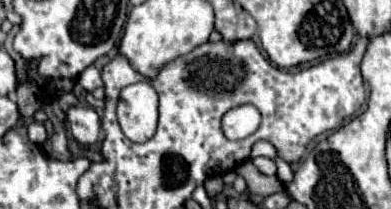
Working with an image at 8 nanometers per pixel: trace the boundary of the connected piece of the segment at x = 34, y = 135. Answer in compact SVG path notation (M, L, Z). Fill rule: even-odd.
M41 122L29 124L29 140L35 144L43 144L47 140L47 132L45 132L45 126Z

